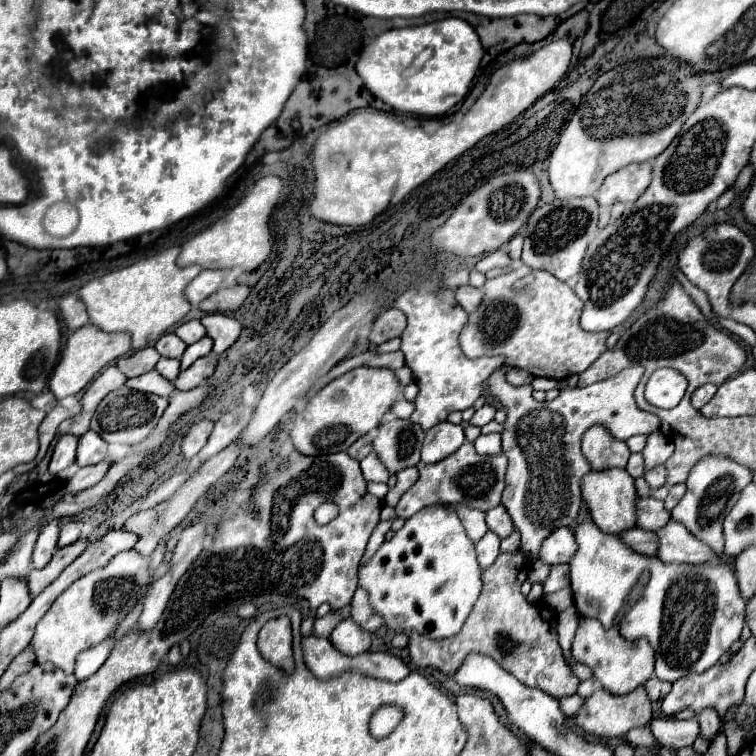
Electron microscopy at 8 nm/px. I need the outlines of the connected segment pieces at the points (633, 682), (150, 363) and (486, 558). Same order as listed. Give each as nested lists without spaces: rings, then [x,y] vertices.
[[[581,618],[575,640],[573,640],[573,658],[583,662],[593,670],[593,676],[601,682],[611,694],[629,694],[637,686],[645,684],[653,674],[653,650],[645,638],[625,640],[617,628],[605,630],[595,618]]]
[[[153,346],[149,348],[143,348],[143,350],[137,350],[133,352],[131,356],[125,356],[125,358],[119,358],[117,360],[117,368],[127,376],[127,378],[133,378],[133,376],[141,376],[149,370],[155,368],[155,364],[159,362],[159,352],[153,350]]]
[[[487,532],[477,544],[475,544],[475,548],[477,548],[477,560],[479,560],[479,564],[481,564],[481,568],[487,568],[487,566],[491,566],[493,562],[495,562],[495,558],[499,556],[499,538],[493,534],[493,532]]]

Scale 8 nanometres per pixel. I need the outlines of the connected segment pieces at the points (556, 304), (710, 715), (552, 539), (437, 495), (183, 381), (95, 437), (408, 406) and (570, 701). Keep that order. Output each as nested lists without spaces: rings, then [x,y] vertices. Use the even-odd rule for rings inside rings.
[[[519,266],[511,270],[509,274],[491,278],[483,286],[485,298],[477,312],[469,314],[469,324],[465,326],[461,334],[461,348],[465,356],[477,358],[477,356],[505,356],[507,364],[515,368],[523,368],[529,374],[547,376],[547,378],[567,378],[573,374],[585,372],[605,350],[605,342],[611,334],[611,330],[603,332],[585,332],[579,326],[579,318],[583,312],[583,302],[577,298],[577,294],[565,284],[559,282],[553,274],[547,274],[545,270],[533,270],[529,266]]]
[[[711,708],[699,712],[699,714],[697,714],[697,722],[699,722],[699,726],[701,726],[701,734],[703,734],[707,740],[713,740],[715,734],[719,732],[719,728],[721,728],[721,718],[719,718],[719,714],[717,714],[715,710],[711,710]]]
[[[559,528],[551,532],[541,544],[539,560],[545,564],[569,564],[577,550],[577,542],[573,536],[573,528]]]
[[[463,442],[463,446],[447,456],[443,462],[435,464],[419,464],[419,480],[401,496],[397,508],[399,518],[409,518],[415,512],[419,512],[423,506],[433,504],[463,504],[477,510],[491,510],[501,504],[501,492],[505,488],[505,470],[507,470],[507,456],[495,454],[495,456],[479,456],[471,442]],[[463,476],[469,476],[467,482]]]
[[[207,354],[203,358],[199,358],[191,368],[183,370],[177,380],[173,382],[177,390],[191,390],[191,388],[197,388],[199,384],[203,384],[207,378],[213,376],[215,372],[215,366],[217,366],[217,356],[215,354]]]
[[[89,430],[83,436],[79,436],[79,448],[77,448],[79,466],[99,464],[105,458],[107,458],[107,442],[103,442],[103,438],[99,438],[99,434]]]
[[[397,400],[395,406],[391,406],[389,412],[391,412],[395,418],[409,418],[409,416],[413,414],[413,410],[415,410],[413,402],[409,402],[409,400]]]
[[[573,694],[573,696],[567,696],[567,698],[561,698],[559,704],[561,704],[561,710],[567,714],[567,716],[575,716],[577,710],[583,706],[585,698],[581,698],[579,694]]]

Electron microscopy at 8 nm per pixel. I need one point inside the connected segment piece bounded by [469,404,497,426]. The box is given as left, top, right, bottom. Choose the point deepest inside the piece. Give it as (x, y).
(483, 415)

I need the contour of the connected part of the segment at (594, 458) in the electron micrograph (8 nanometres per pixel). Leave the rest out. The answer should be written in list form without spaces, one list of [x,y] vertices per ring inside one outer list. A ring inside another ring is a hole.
[[[593,426],[583,436],[583,454],[593,470],[625,468],[631,452],[624,441],[615,440],[603,426]]]

